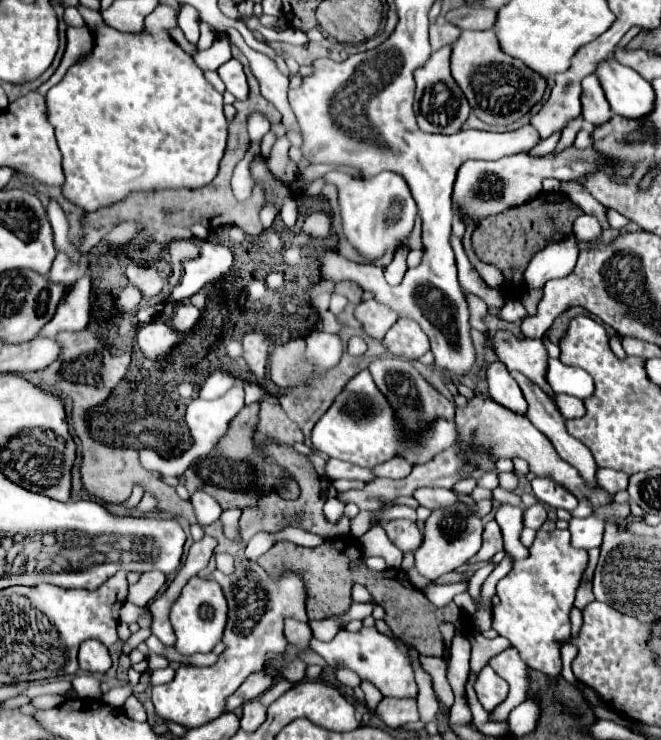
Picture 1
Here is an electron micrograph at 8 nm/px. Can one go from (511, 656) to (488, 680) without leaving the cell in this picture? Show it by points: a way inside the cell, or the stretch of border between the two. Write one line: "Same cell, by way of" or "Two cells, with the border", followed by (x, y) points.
Two cells, with the border (487, 665), (491, 666), (509, 685), (507, 699), (490, 713)

